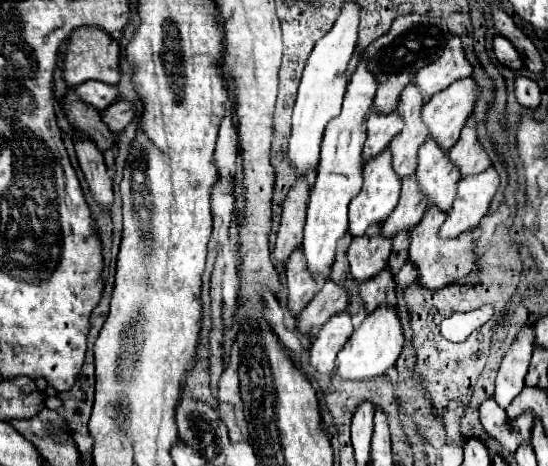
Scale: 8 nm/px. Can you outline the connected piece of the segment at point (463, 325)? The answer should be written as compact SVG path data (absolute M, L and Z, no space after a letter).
M493 307L489 309L475 309L475 311L458 312L443 320L440 331L444 338L452 342L462 342L483 323L493 317Z

